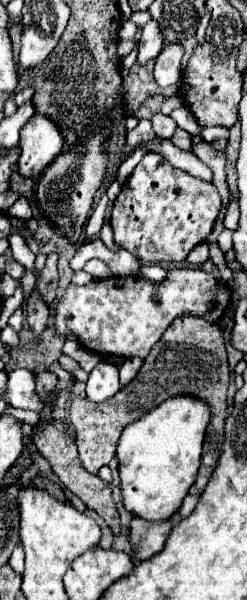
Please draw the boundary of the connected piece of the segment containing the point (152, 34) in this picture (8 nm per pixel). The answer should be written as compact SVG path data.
M149 20L143 26L143 34L141 34L141 40L139 40L137 62L139 64L145 64L149 60L155 60L161 50L163 50L163 44L161 44L161 29L155 20Z

